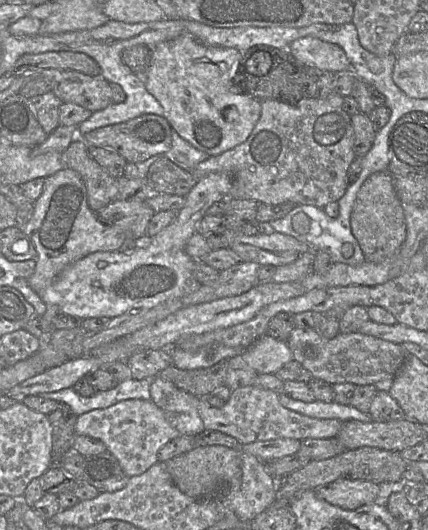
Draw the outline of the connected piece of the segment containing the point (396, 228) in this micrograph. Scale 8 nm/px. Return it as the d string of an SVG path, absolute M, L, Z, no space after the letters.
M388 171L374 173L364 181L357 194L350 223L352 234L359 243L365 261L384 262L402 247L406 240L404 208Z

